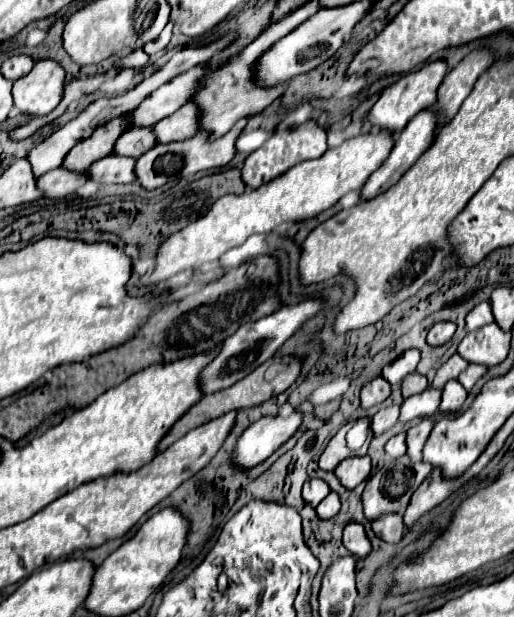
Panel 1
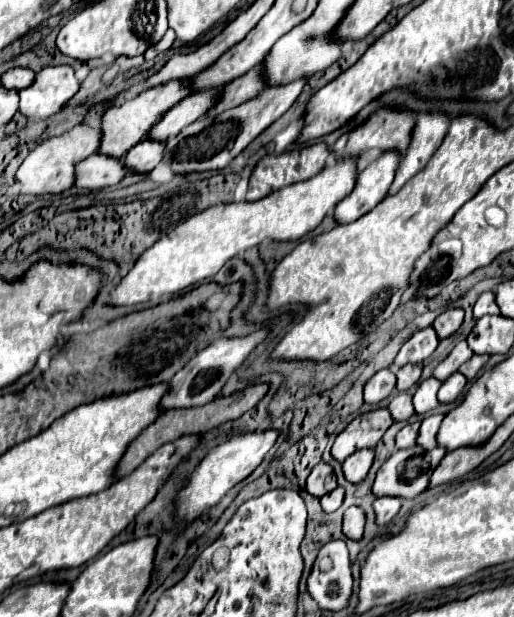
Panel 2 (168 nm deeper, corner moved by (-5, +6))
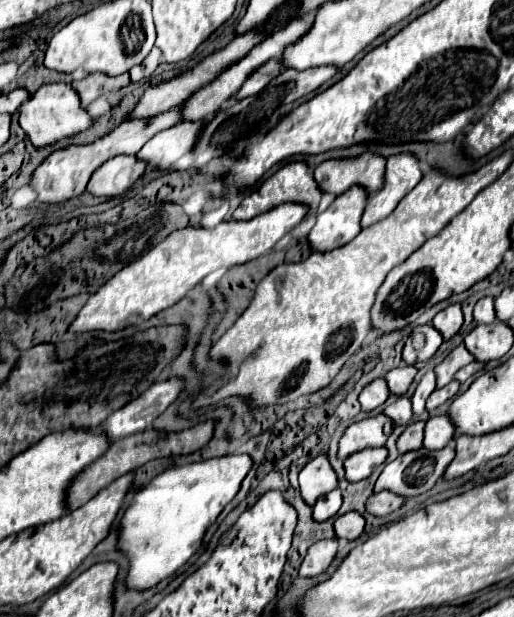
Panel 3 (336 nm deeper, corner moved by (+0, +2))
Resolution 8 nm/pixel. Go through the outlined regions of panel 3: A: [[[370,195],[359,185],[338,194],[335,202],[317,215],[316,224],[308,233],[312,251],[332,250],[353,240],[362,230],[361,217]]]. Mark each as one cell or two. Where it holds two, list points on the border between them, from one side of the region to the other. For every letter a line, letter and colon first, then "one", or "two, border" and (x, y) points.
A: one

